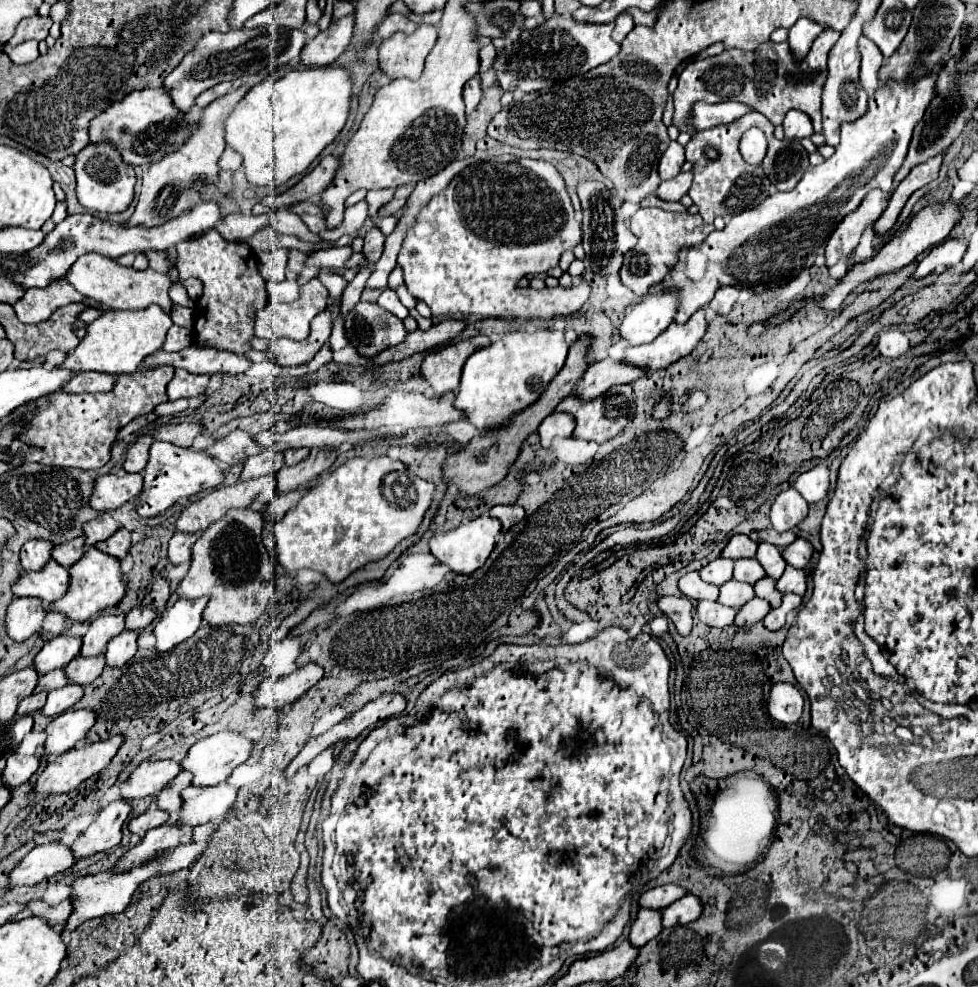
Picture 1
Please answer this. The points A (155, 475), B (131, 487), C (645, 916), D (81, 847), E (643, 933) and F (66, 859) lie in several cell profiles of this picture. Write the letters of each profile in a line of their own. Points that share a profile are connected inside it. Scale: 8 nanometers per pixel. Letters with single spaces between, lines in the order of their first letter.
A
B
C E
D
F

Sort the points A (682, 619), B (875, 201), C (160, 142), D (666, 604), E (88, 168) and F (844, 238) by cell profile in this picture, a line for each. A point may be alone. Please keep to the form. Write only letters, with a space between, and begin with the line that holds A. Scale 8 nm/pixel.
A D
B F
C
E

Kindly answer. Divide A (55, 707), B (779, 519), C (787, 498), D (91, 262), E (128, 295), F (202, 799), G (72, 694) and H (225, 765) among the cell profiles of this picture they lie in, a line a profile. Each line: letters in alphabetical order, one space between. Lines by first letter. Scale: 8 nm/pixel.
A G
B C
D E
F
H

